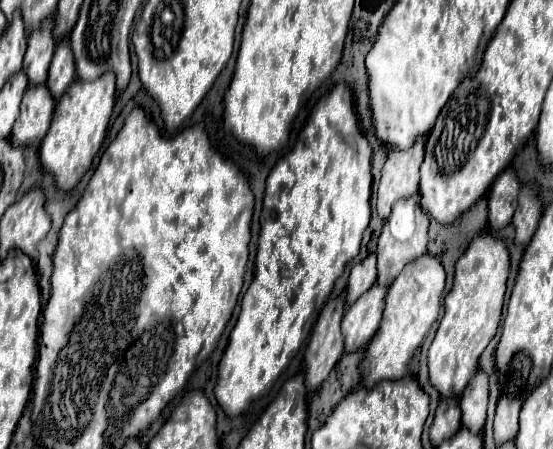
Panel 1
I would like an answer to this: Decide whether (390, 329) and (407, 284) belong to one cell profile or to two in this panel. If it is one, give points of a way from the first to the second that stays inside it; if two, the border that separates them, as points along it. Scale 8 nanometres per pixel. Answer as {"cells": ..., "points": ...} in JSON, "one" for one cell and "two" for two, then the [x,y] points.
{"cells":"one","points":[[392,329]]}

